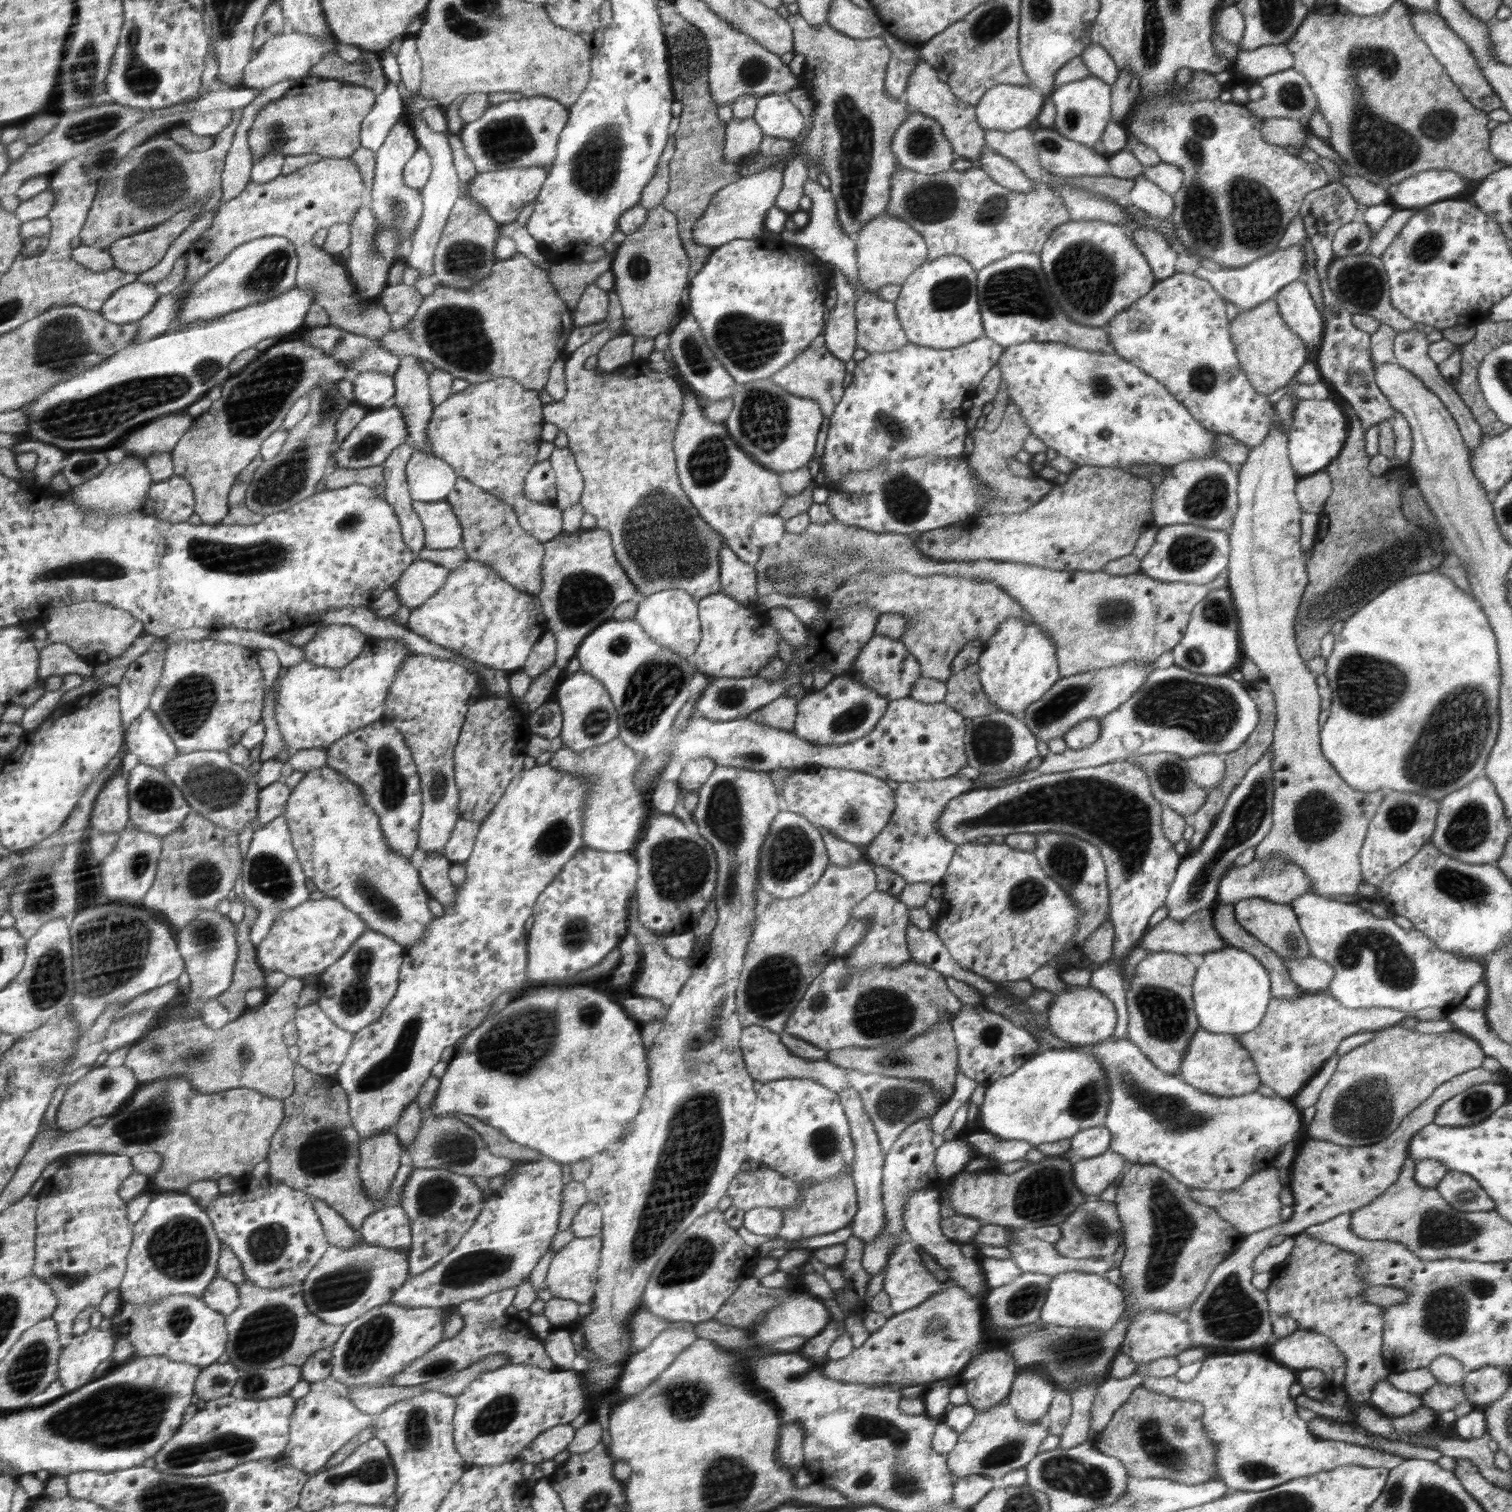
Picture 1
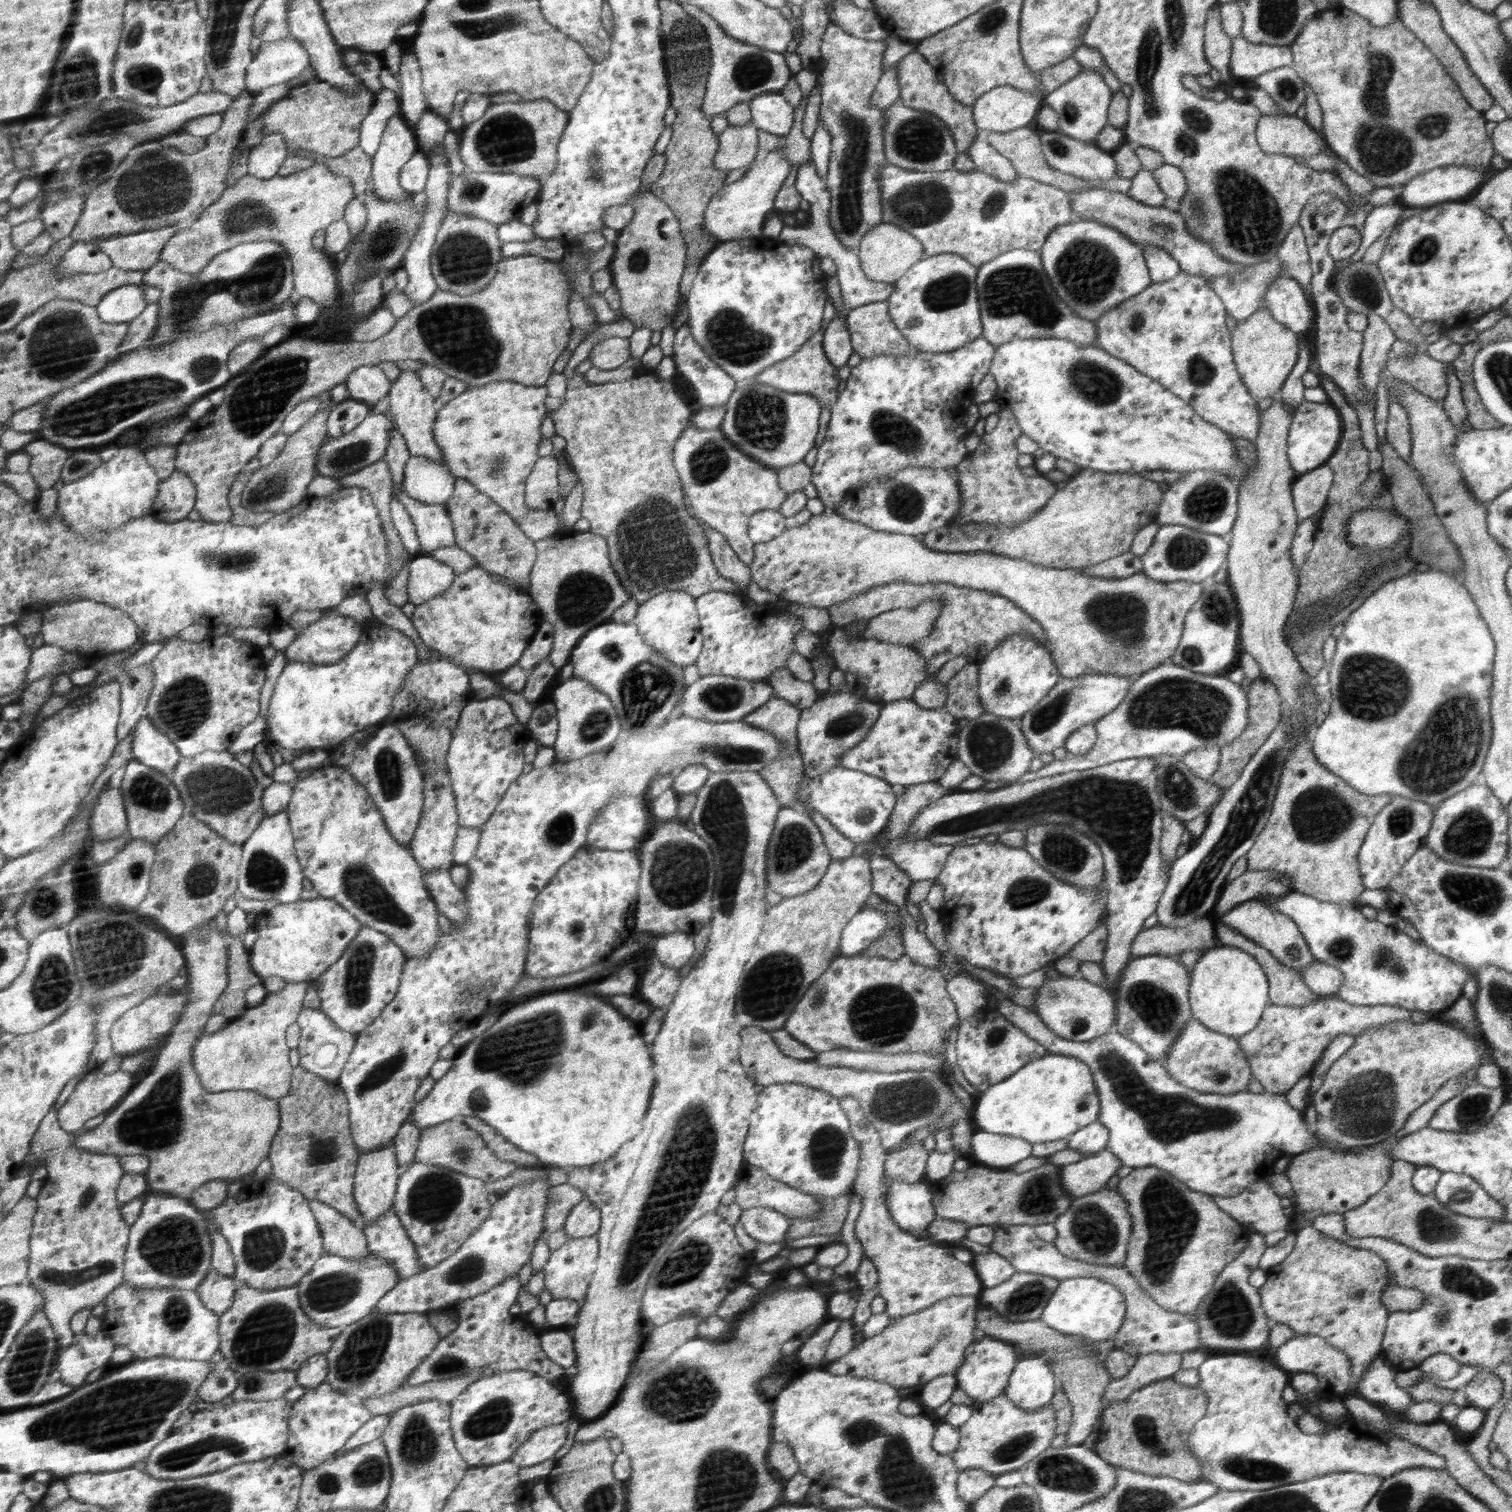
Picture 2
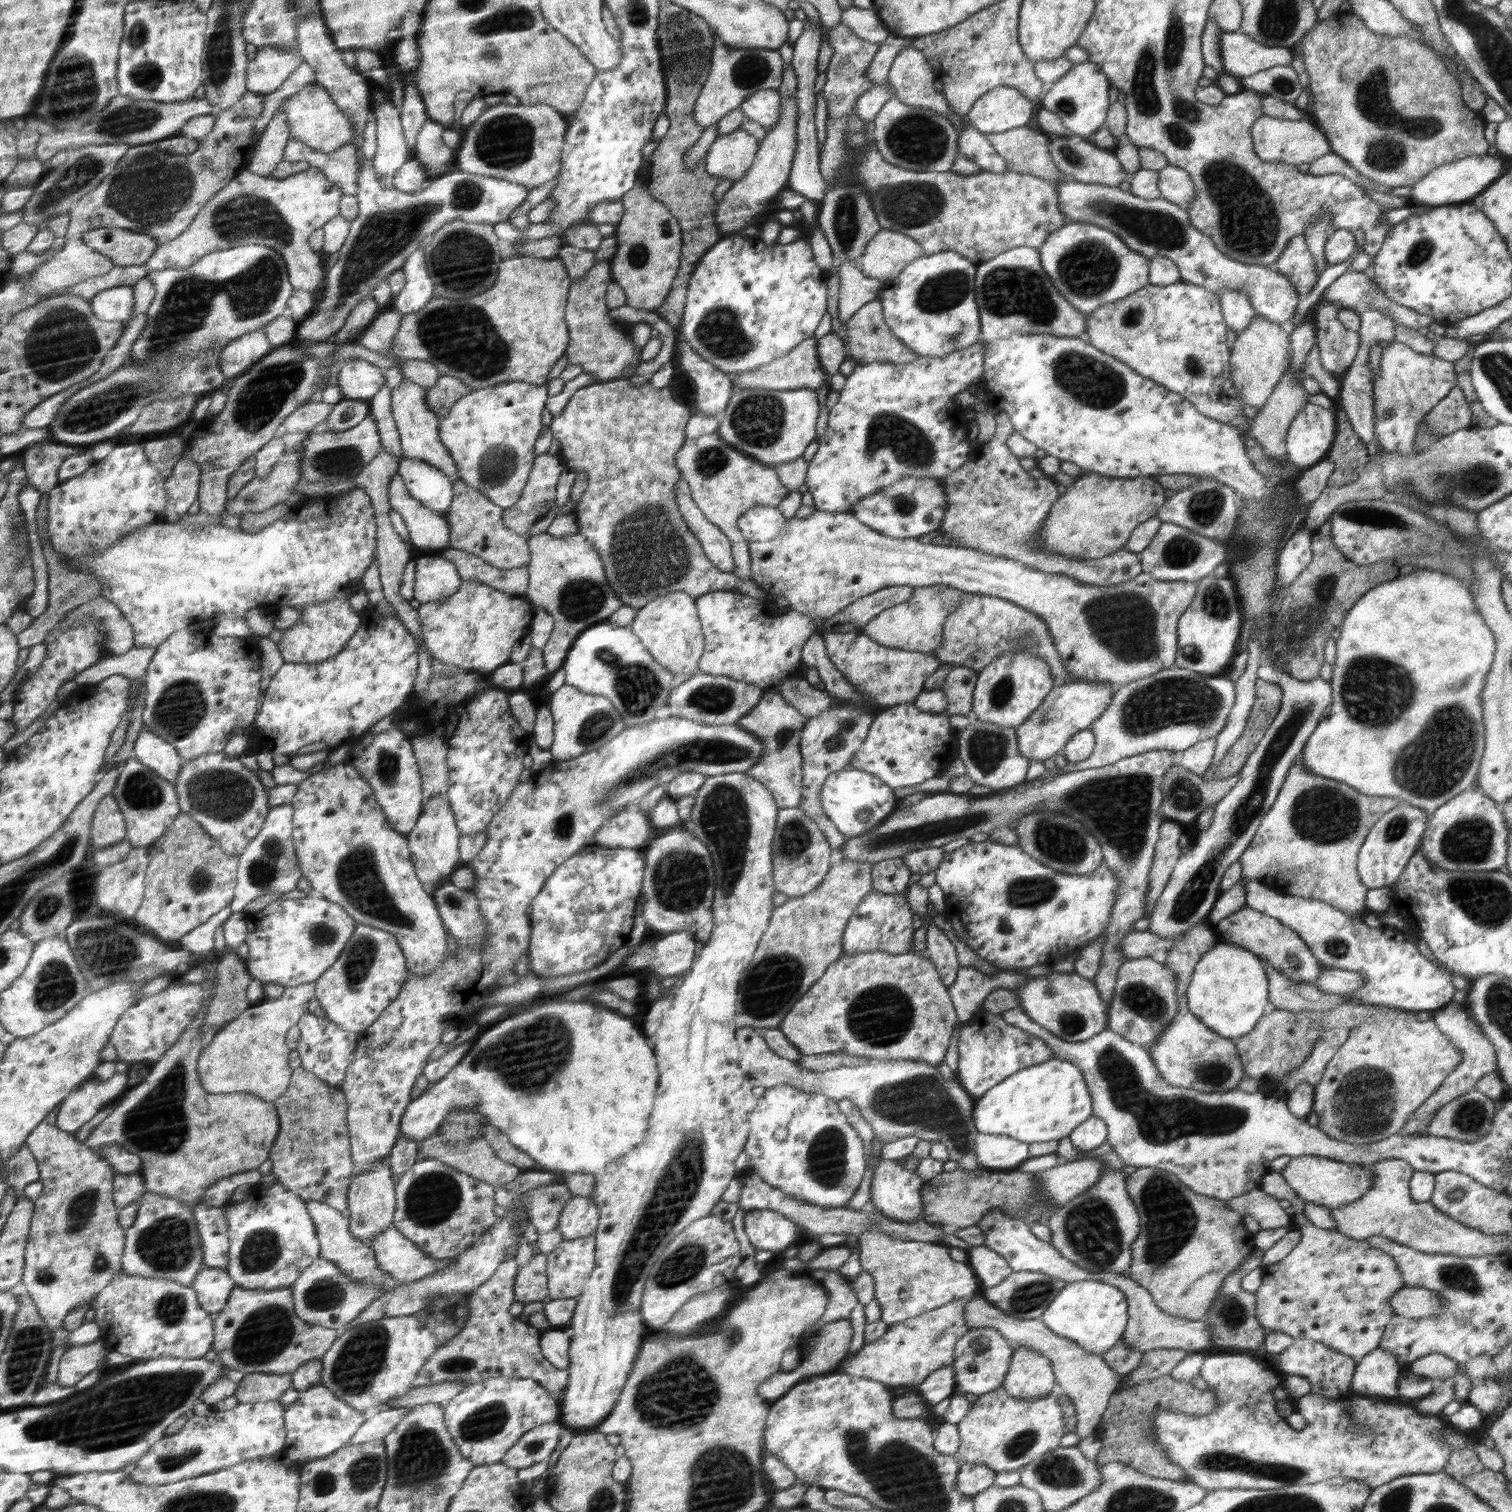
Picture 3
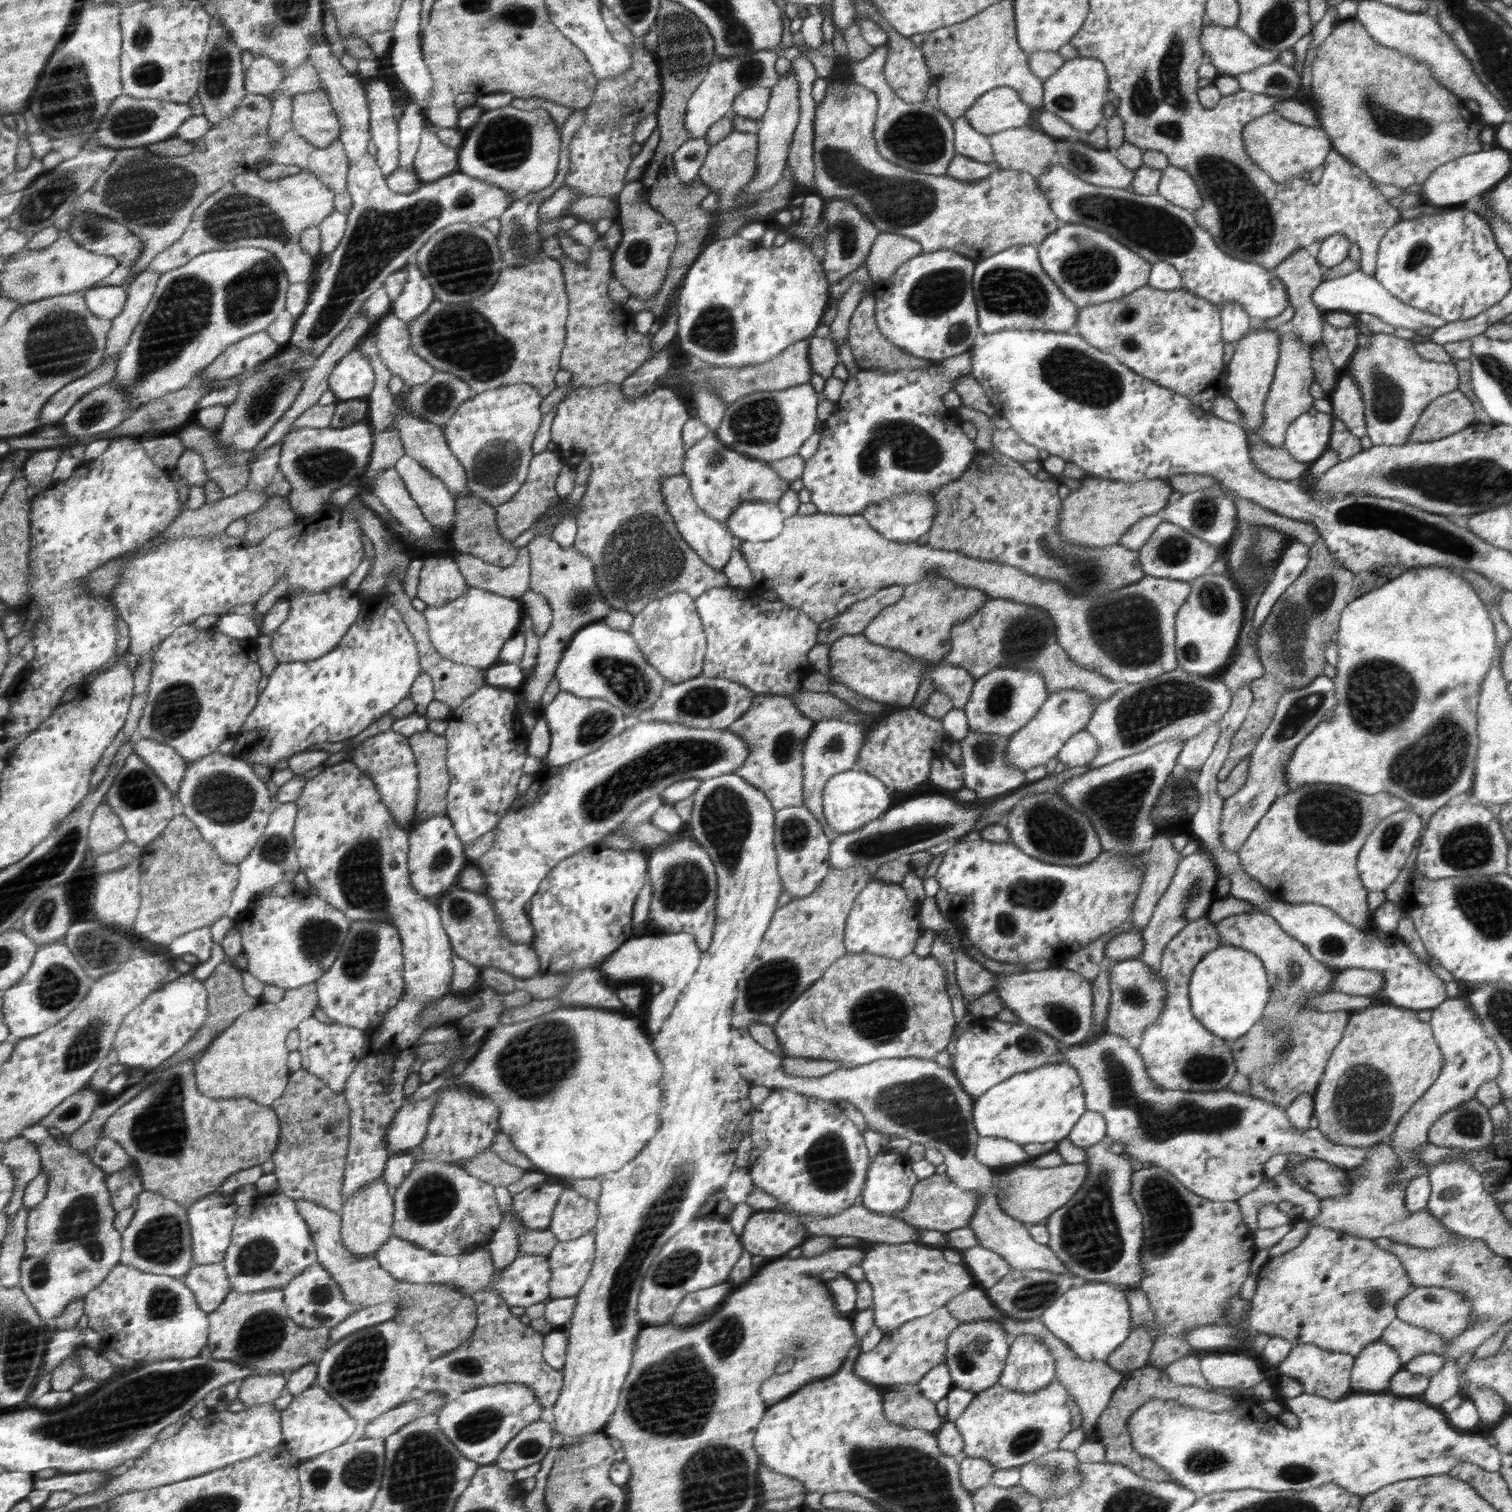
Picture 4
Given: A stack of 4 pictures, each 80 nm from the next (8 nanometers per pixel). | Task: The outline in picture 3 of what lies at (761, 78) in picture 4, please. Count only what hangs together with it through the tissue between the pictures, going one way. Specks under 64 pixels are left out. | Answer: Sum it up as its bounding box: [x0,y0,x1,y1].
[693,32,782,129]

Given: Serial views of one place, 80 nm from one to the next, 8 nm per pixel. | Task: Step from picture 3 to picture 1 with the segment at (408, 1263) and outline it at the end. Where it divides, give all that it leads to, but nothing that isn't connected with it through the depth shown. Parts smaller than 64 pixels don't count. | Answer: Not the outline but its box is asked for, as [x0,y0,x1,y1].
[358,1206,412,1249]

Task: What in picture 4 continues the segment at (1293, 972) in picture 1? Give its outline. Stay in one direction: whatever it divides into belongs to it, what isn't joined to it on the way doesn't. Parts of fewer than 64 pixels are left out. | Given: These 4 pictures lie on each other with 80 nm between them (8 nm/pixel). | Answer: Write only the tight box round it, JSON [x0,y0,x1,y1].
[1330,968,1384,996]

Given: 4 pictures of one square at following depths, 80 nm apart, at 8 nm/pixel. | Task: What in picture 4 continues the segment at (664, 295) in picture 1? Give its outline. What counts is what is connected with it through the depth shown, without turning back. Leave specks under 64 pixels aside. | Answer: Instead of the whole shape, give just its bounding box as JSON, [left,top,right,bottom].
[613,181,678,300]

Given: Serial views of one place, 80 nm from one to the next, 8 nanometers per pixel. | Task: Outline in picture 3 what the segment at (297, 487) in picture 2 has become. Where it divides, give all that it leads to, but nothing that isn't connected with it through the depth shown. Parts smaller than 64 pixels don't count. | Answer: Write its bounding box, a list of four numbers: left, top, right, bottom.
[227,441,304,516]

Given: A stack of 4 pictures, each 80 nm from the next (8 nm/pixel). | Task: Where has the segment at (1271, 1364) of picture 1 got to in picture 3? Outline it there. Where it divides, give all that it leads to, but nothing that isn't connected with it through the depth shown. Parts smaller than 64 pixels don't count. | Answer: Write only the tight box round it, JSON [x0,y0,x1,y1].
[1153,1354,1504,1492]

